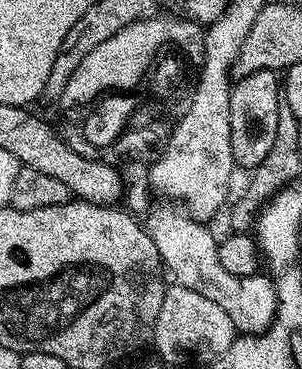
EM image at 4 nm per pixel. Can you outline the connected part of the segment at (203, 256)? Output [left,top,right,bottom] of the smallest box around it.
[145,200,279,334]

